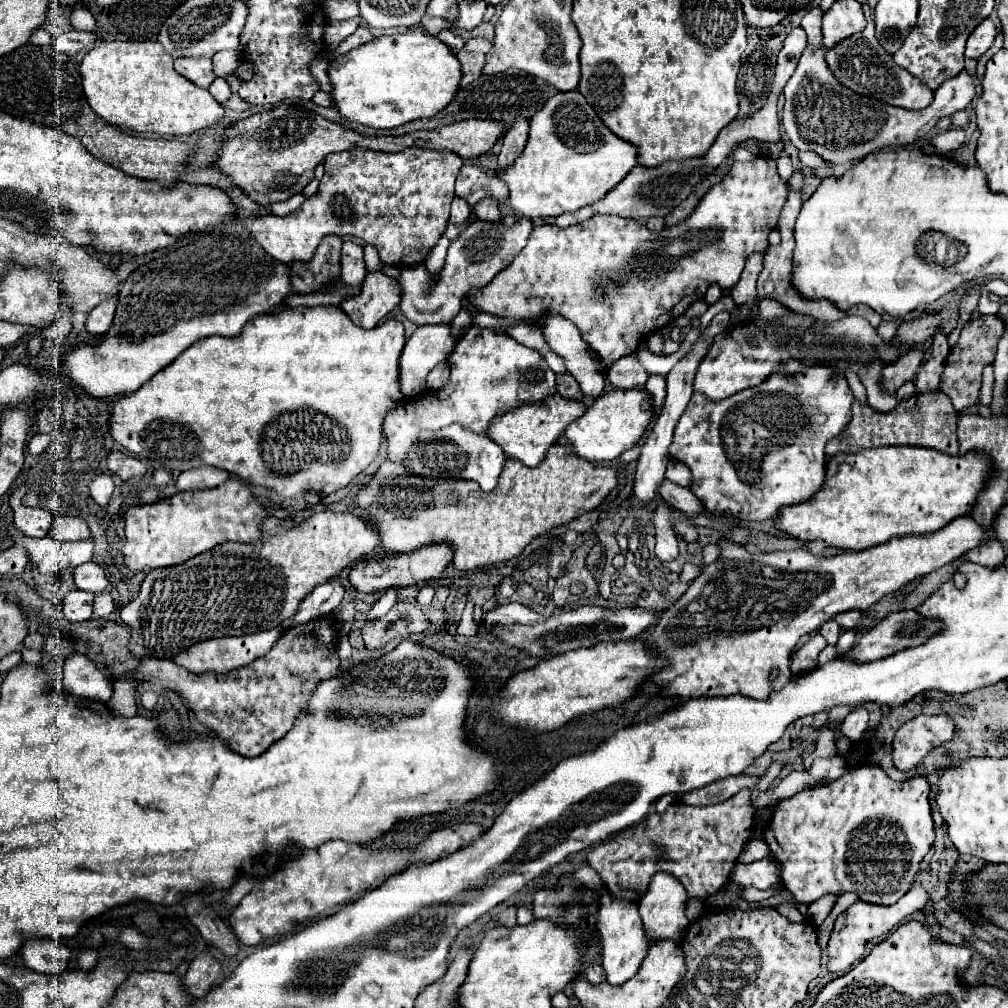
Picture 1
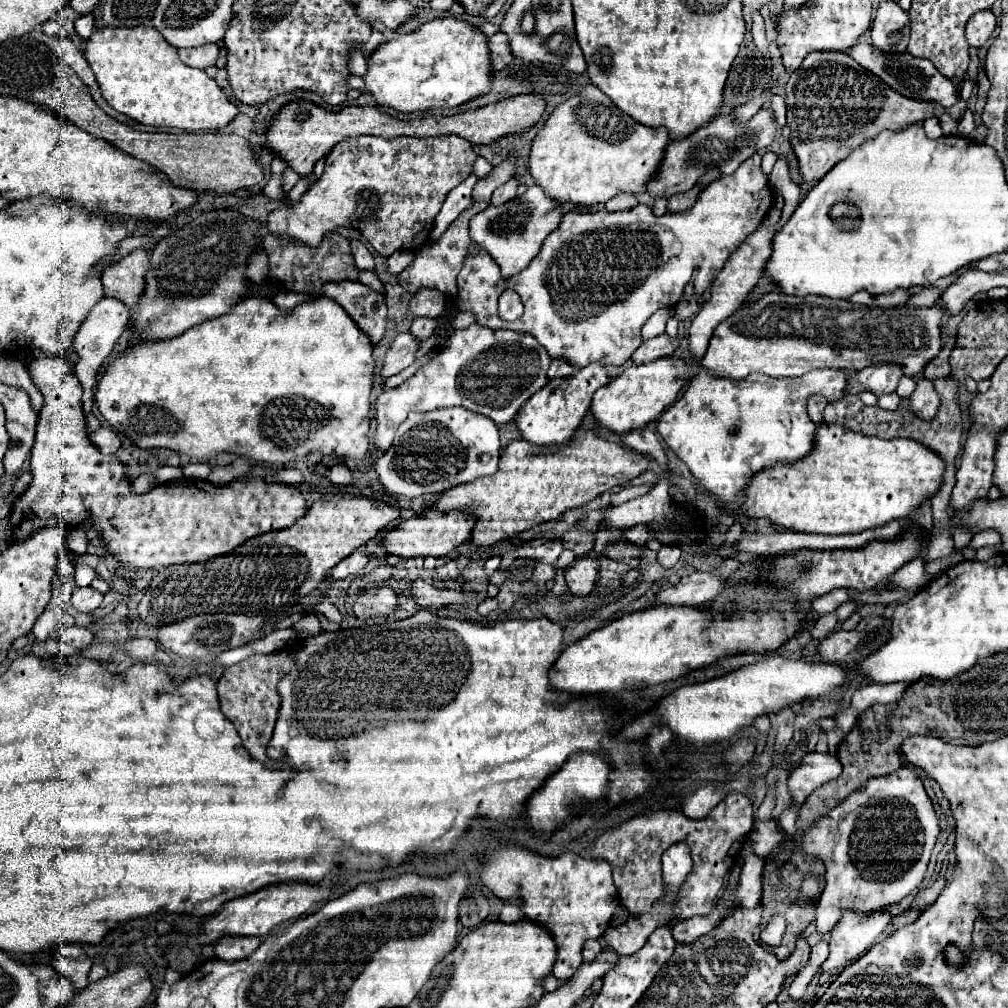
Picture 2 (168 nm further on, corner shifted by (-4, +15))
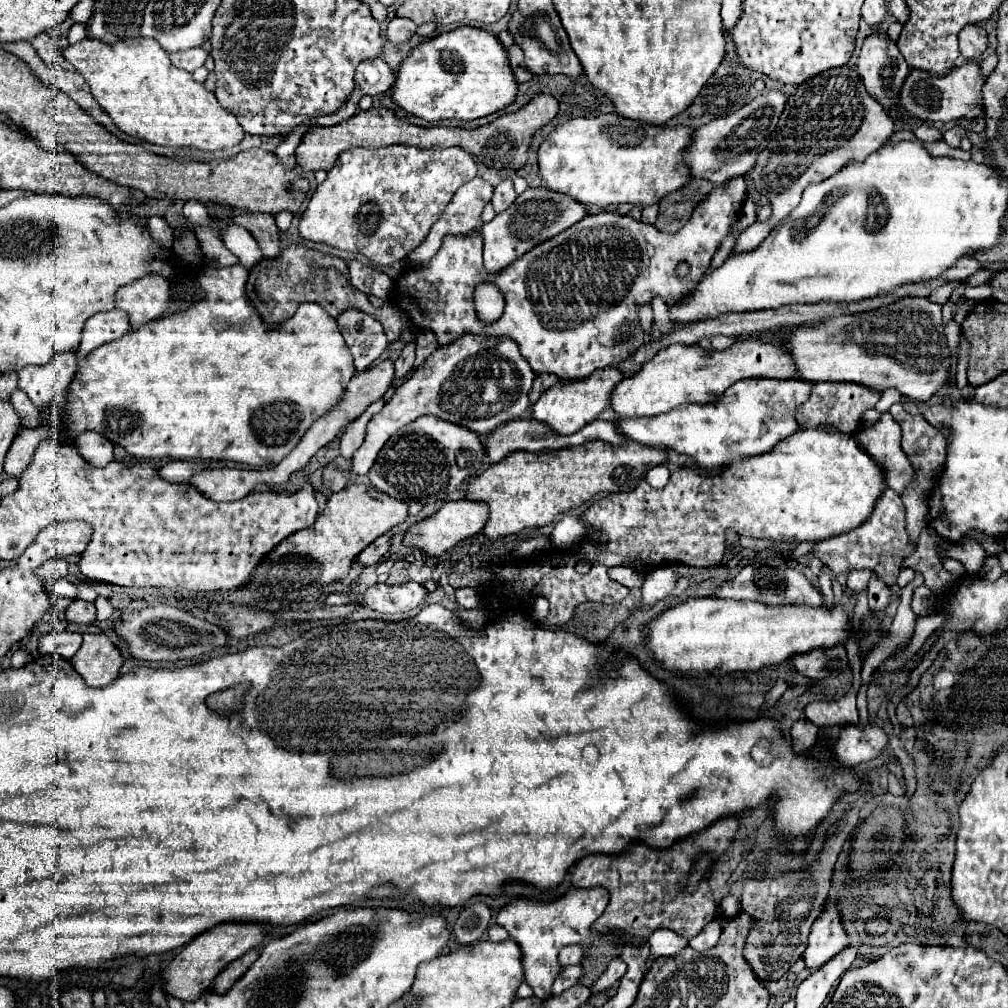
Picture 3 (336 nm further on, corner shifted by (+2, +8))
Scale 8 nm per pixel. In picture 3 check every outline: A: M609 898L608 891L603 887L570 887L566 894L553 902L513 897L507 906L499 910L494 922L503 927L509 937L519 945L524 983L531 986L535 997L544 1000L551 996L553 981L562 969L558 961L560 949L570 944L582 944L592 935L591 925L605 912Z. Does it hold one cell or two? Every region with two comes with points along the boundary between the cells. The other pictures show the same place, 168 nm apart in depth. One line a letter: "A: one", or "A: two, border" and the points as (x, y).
A: one

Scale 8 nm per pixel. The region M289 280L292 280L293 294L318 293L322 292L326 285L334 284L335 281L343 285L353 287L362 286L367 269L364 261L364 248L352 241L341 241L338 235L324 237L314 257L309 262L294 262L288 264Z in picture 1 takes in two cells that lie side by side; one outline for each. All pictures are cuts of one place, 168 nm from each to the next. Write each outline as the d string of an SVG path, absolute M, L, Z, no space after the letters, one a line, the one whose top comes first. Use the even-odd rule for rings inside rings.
M328 235L318 245L309 262L288 264L293 294L322 292L326 285L340 281L342 246L343 241L338 235Z
M345 241L341 251L341 280L343 285L362 286L367 269L364 248L352 241Z

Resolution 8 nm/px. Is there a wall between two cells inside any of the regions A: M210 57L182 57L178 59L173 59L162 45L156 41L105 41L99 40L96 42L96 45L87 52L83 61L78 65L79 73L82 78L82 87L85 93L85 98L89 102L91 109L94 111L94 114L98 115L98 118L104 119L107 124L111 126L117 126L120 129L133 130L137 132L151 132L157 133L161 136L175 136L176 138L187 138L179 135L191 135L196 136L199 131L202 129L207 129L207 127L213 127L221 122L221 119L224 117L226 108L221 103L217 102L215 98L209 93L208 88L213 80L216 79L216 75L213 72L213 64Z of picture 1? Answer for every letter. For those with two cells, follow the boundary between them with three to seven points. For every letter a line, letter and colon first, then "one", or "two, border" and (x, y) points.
A: two, border (174, 59), (173, 67), (182, 76), (185, 76), (199, 87), (207, 89)

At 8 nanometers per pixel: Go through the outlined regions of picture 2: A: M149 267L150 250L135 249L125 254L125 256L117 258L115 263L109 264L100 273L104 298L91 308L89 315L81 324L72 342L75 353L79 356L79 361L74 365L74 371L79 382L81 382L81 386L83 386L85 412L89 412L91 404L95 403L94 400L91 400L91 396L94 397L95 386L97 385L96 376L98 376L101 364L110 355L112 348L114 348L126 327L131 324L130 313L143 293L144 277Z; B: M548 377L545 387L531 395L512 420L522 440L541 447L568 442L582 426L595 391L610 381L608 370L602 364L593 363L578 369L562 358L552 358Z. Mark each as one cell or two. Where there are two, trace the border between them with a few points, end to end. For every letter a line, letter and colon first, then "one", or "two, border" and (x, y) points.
A: two, border (104, 297), (112, 296), (120, 299), (131, 309)
B: two, border (578, 369), (567, 377), (550, 379)

